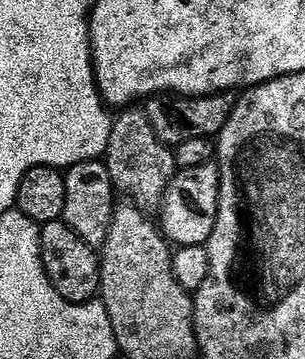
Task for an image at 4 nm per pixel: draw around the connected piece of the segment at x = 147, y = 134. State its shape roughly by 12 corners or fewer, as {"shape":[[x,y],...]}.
{"shape":[[123,108],[104,141],[115,186],[158,195],[175,175],[171,146],[145,108]]}

